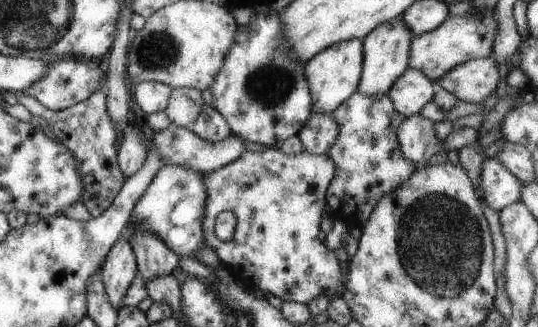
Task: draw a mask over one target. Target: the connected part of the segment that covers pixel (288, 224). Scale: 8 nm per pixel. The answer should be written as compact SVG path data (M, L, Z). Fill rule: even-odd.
M275 146L274 148L265 147L264 151L244 151L242 155L238 155L238 159L234 159L230 163L223 165L216 169L216 171L210 171L210 173L203 174L204 191L206 191L206 201L204 201L203 217L202 217L202 231L203 231L203 245L210 247L216 257L220 259L220 262L225 269L231 274L231 277L240 285L245 288L257 288L262 291L268 291L270 295L275 295L283 302L296 302L306 305L308 301L314 299L320 294L325 294L327 299L338 295L340 296L344 291L344 281L346 279L341 278L340 260L338 260L338 254L334 251L328 250L322 241L318 239L318 231L320 231L320 221L322 221L322 211L324 211L324 205L326 205L325 195L328 184L332 181L334 175L334 161L328 157L328 154L313 154L308 151L300 150L294 155L284 155L280 149ZM222 211L231 211L236 218L236 224L232 239L229 241L221 241L212 232L214 226L214 219L218 213Z

